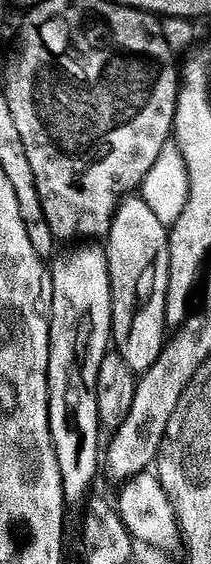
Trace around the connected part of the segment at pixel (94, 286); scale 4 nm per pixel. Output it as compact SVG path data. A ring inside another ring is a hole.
M82 243L78 245L79 249L59 252L53 258L50 274L52 303L48 419L52 443L56 447L56 459L60 463L62 491L70 507L78 504L81 506L87 500L91 492L90 484L98 469L100 473L100 450L104 445L104 433L98 420L96 387L100 363L111 352L114 336L110 268L106 262L105 248L98 246L97 249L94 245L97 244Z

